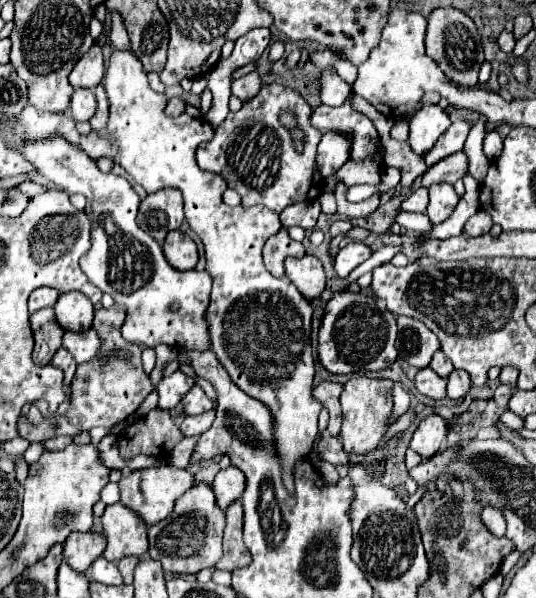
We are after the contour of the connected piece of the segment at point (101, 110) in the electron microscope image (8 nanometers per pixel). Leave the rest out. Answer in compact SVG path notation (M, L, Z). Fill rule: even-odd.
M102 84L96 86L96 100L98 100L98 110L92 116L90 126L92 126L94 132L100 132L108 124L108 98L106 98L106 92L104 92L104 86Z

